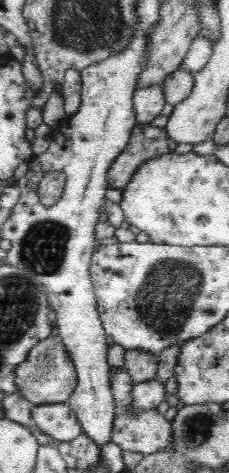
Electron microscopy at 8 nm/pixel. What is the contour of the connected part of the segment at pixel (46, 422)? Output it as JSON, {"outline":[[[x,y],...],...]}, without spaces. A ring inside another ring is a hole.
{"outline":[[[68,403],[33,405],[29,409],[29,416],[42,433],[58,442],[72,441],[83,432]]]}

